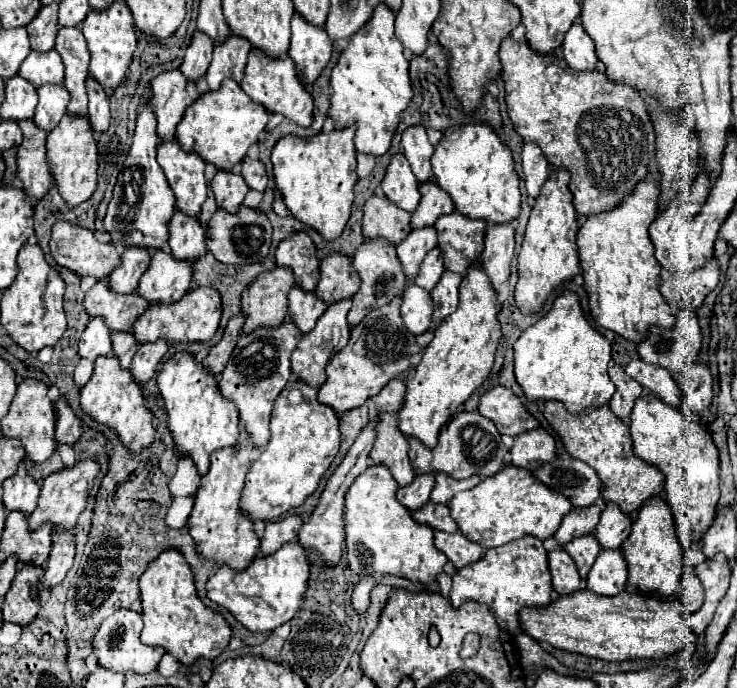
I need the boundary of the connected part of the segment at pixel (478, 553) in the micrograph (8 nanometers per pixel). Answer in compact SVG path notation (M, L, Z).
M434 532L434 546L446 554L446 558L454 564L456 570L478 562L484 556L484 550L480 546L474 546L474 542L466 542L462 534L438 534Z

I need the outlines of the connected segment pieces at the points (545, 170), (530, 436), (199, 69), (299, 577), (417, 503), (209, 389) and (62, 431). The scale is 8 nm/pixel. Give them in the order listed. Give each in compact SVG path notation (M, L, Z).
M526 142L522 150L522 174L528 196L536 198L542 184L550 176L550 168L546 166L546 158L542 158L542 150L538 150L538 146L534 146L532 142Z
M534 428L534 430L528 430L528 432L520 434L520 436L516 436L514 446L510 448L510 462L514 466L526 468L526 470L534 470L540 464L544 464L548 460L554 460L554 458L556 458L556 440L542 428Z
M194 34L190 46L186 48L184 62L180 66L180 72L184 74L186 80L198 82L206 74L212 62L212 50L214 46L210 46L210 38L202 38L202 34Z
M288 542L272 556L256 558L242 572L234 572L228 566L216 568L214 576L206 582L206 592L216 606L226 608L250 632L272 632L290 622L300 608L308 588L308 576L310 564L306 560L306 550L302 550L296 542Z
M416 476L410 486L396 492L396 498L402 506L406 506L410 512L414 512L428 502L432 488L434 488L434 478L418 478Z
M186 352L170 358L156 378L156 386L166 406L168 430L172 432L174 448L180 456L194 462L200 476L208 472L210 452L238 446L238 410L234 410L234 404L226 402L226 398L218 394L216 382L218 380Z
M62 396L56 402L56 444L74 444L80 438L82 430L80 430L80 420L78 416L72 412L72 408L68 406L66 398Z

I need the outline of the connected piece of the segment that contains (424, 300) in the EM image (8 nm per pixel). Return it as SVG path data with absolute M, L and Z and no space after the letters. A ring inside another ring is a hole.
M416 284L406 290L402 298L402 306L400 306L400 316L410 334L418 336L430 326L432 310L434 308L430 302L430 294L426 294L426 290L422 290Z

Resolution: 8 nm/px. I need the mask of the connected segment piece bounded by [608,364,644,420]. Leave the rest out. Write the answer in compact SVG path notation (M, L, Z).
M612 364L610 368L608 368L608 376L612 378L612 382L616 384L616 394L614 394L614 398L610 400L610 410L618 416L618 418L622 418L622 420L628 420L630 418L630 414L632 414L632 406L634 406L634 402L642 396L642 386L638 386L638 382L634 382L634 380L630 380L630 376L624 372L624 368L622 366L618 366L618 364Z

